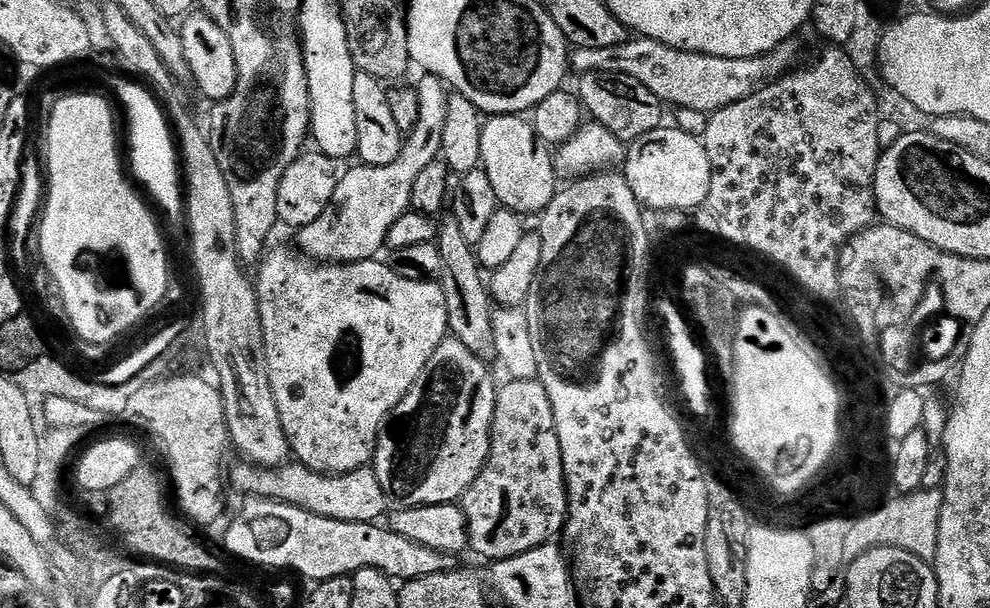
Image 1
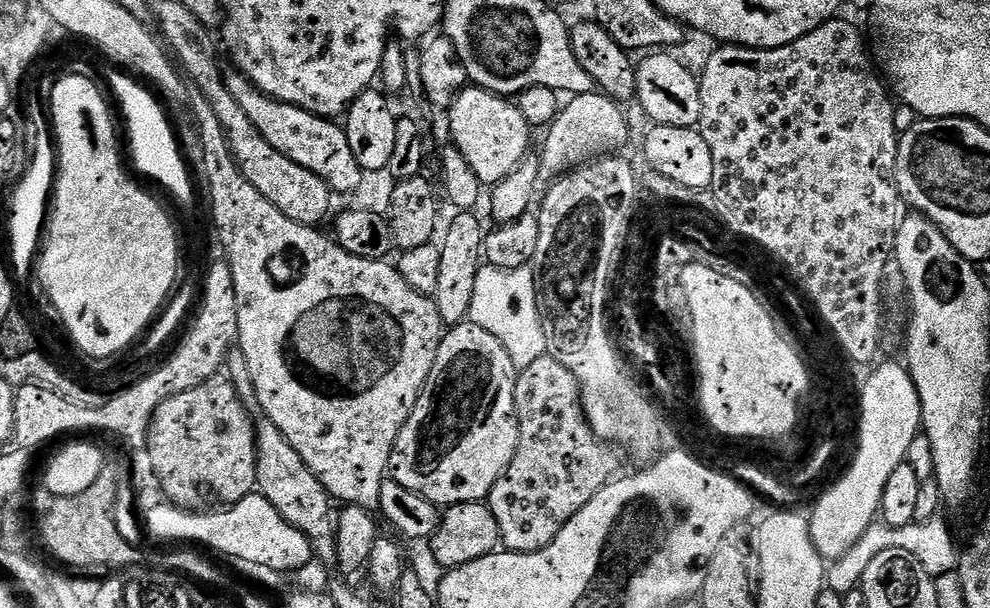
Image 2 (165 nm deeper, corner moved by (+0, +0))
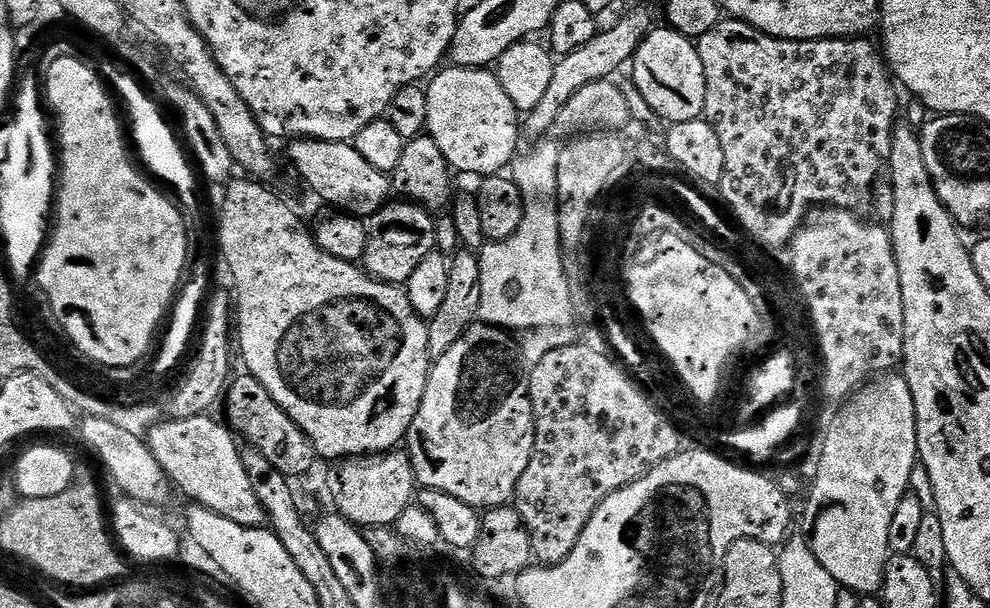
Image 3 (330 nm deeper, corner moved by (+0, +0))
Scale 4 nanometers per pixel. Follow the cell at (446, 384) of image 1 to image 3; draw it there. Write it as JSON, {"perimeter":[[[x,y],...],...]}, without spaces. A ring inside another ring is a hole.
{"perimeter":[[[477,322],[466,330],[466,334],[462,338],[458,338],[458,342],[454,342],[454,346],[450,346],[450,350],[446,350],[446,354],[435,357],[434,363],[429,367],[426,390],[422,394],[418,414],[414,414],[414,422],[406,437],[406,451],[416,475],[416,483],[421,489],[433,488],[442,494],[450,494],[450,498],[458,498],[458,502],[466,502],[472,508],[487,510],[502,508],[513,503],[518,478],[522,478],[526,466],[530,466],[530,458],[534,454],[535,437],[536,423],[534,422],[532,399],[528,393],[528,372],[520,354],[519,344],[503,328],[493,328],[491,324]]]}

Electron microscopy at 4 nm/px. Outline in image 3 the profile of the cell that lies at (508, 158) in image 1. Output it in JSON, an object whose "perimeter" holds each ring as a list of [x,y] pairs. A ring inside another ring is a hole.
{"perimeter":[[[444,66],[427,81],[426,91],[426,132],[438,142],[449,168],[483,178],[503,173],[517,159],[522,116],[510,102],[510,94],[502,90],[495,71]]]}

